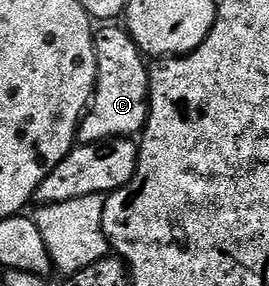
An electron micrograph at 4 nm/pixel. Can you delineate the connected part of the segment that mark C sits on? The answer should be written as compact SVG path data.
M104 25L95 32L96 37L96 91L92 95L92 102L88 110L80 118L80 127L76 131L76 138L81 144L104 143L107 139L123 139L136 137L144 130L148 123L148 73L149 64L146 56L127 30L120 25Z

